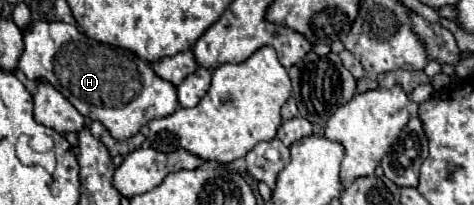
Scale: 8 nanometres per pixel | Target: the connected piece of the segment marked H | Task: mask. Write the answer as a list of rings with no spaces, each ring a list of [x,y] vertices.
[[[35,19],[29,23],[23,31],[23,53],[17,69],[31,81],[43,79],[53,85],[81,115],[101,121],[119,141],[137,135],[151,119],[167,117],[179,107],[175,85],[157,77],[147,61],[123,47],[99,43],[63,21]]]

